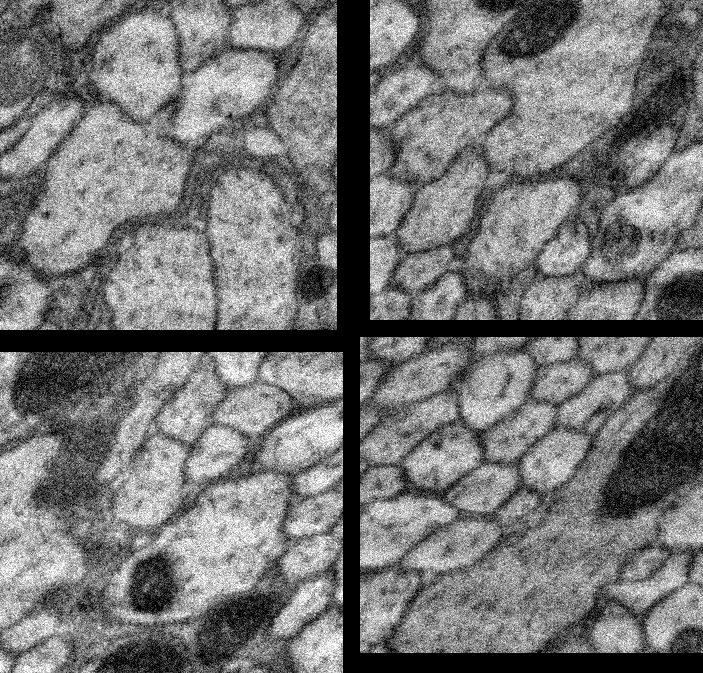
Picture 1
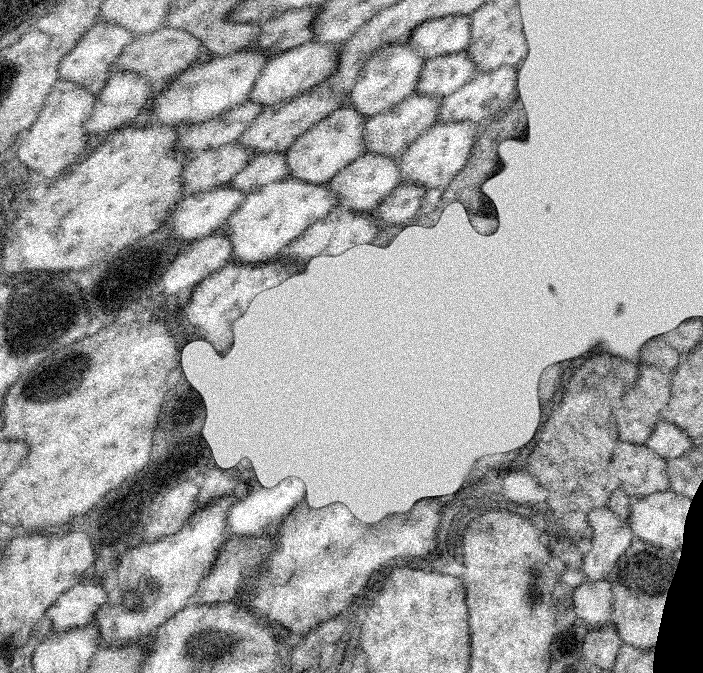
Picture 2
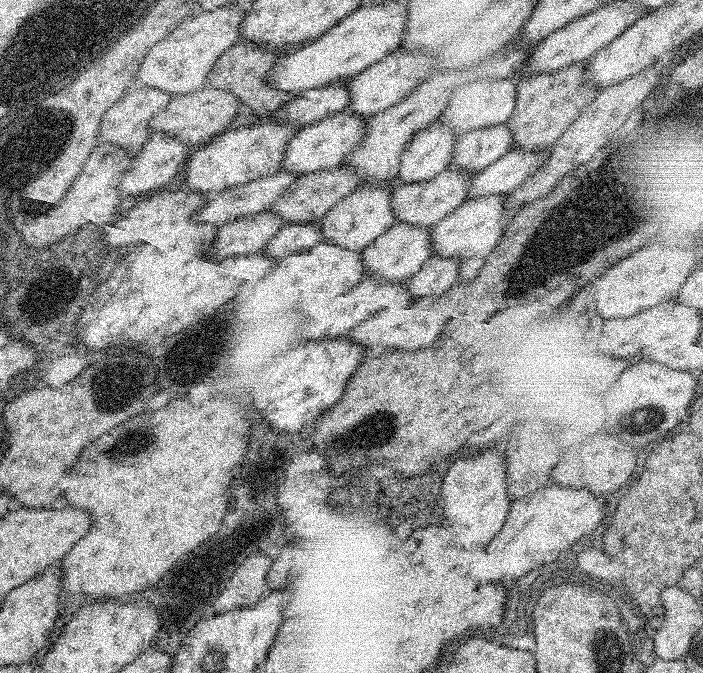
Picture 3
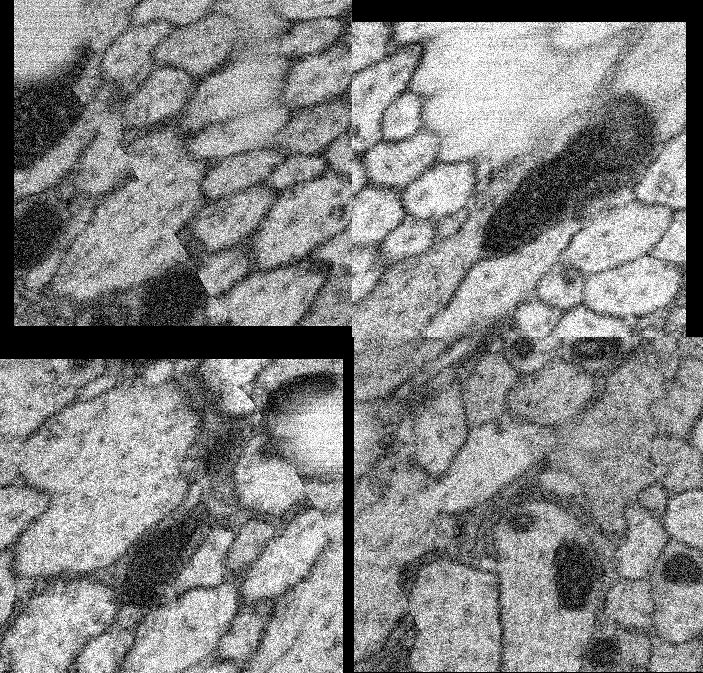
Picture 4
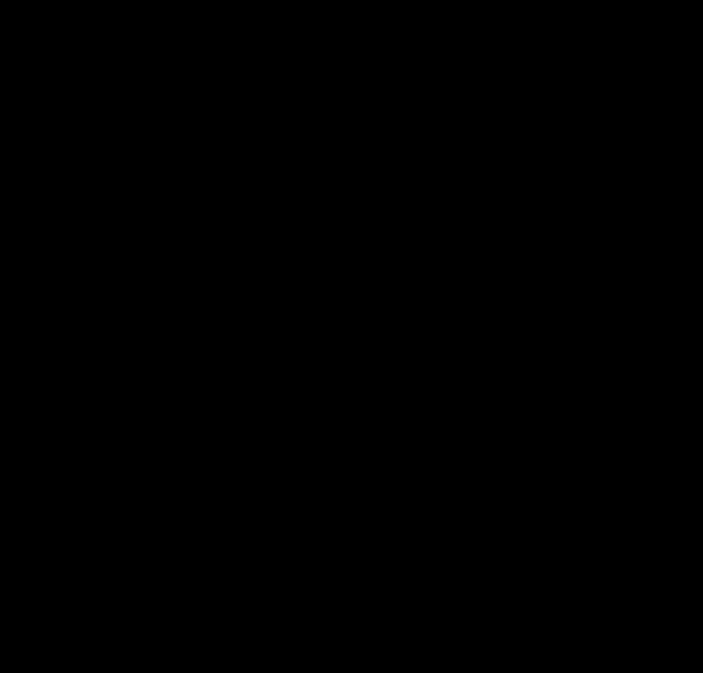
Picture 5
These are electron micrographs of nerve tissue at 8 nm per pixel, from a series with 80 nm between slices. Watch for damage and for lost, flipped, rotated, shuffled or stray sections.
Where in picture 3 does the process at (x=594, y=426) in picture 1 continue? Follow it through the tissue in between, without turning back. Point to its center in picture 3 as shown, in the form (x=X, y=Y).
(x=500, y=179)

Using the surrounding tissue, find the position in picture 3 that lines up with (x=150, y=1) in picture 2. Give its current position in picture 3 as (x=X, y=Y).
(x=202, y=58)

